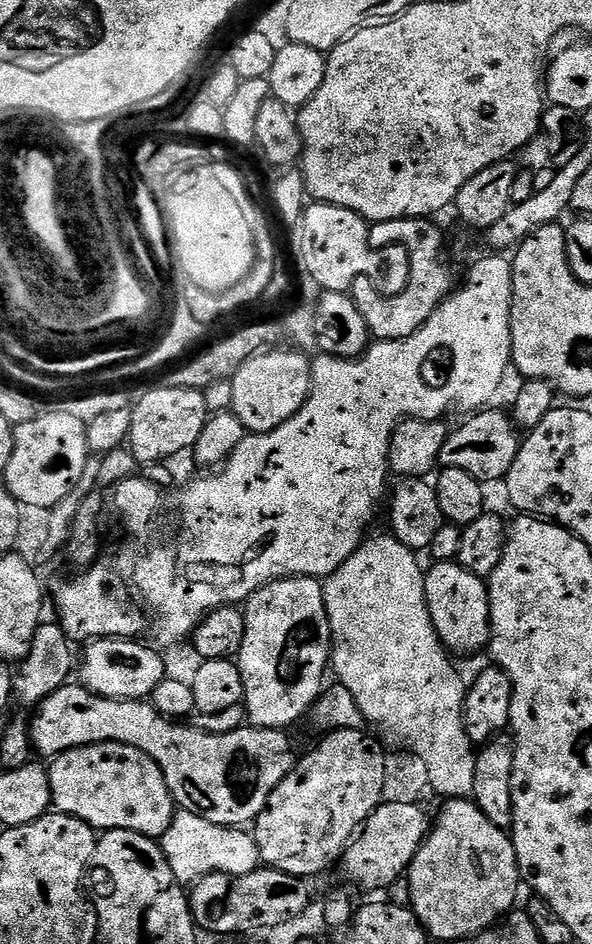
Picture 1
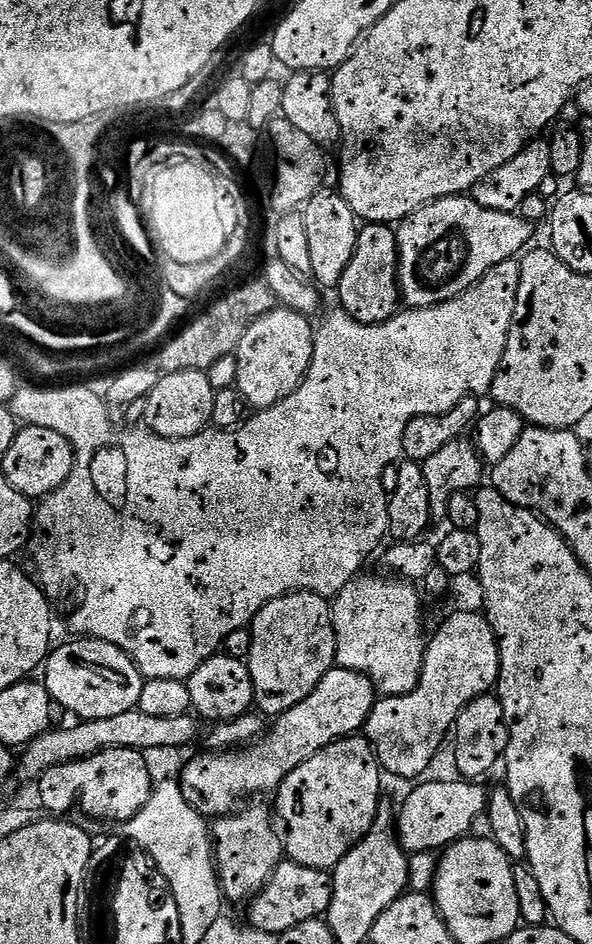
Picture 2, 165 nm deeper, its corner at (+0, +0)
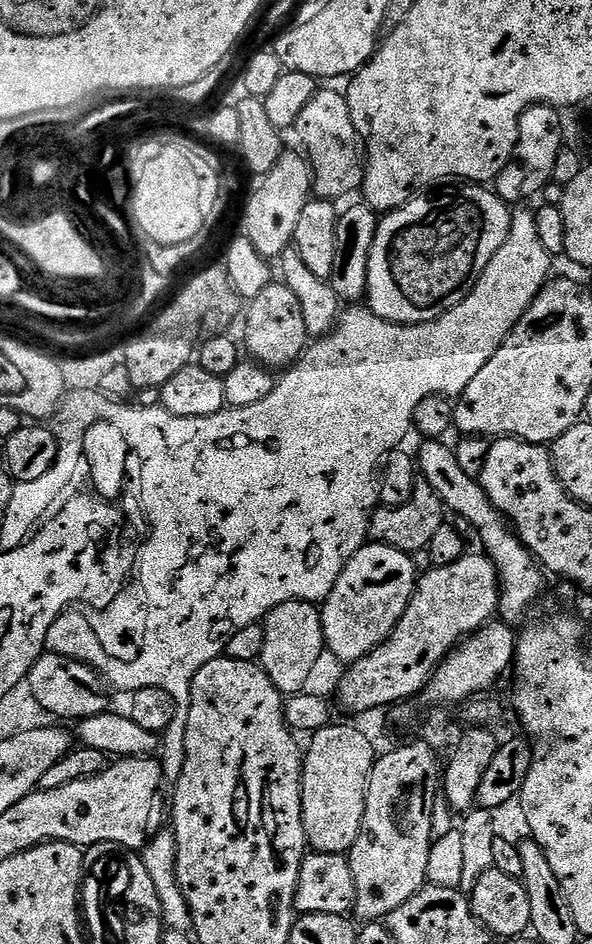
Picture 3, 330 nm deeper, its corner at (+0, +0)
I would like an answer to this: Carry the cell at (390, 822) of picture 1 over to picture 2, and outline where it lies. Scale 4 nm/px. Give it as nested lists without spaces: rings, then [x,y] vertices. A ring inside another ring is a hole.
[[[464,778],[456,780],[428,780],[417,783],[412,789],[412,793],[403,797],[400,812],[398,808],[398,839],[404,851],[411,854],[413,852],[436,852],[455,844],[457,840],[463,840],[469,835],[468,832],[476,824],[476,819],[485,815],[488,806],[489,789],[483,788],[483,783],[469,782]]]

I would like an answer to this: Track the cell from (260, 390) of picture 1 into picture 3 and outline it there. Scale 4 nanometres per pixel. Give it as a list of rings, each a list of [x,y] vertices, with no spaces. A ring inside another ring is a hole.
[[[283,282],[268,284],[266,290],[262,290],[262,294],[247,305],[246,316],[247,312],[248,325],[244,328],[243,340],[247,355],[269,370],[284,370],[295,365],[308,347],[310,337],[306,330],[306,318],[302,318],[302,306],[298,306],[298,297],[290,291],[290,286]]]

